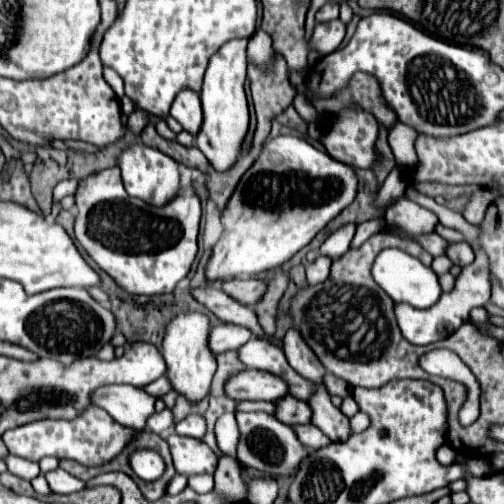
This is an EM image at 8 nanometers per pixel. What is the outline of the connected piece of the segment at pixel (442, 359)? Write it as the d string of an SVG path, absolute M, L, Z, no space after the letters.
M434 349L420 359L420 367L430 375L440 375L464 383L468 387L468 395L474 395L474 407L480 405L480 383L476 383L474 373L456 353L446 349Z

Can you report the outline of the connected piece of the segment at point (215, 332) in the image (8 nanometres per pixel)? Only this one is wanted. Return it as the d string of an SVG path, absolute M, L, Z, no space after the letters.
M222 323L218 327L212 327L208 343L210 343L212 353L218 355L230 349L240 349L240 345L244 345L250 337L252 337L250 329L244 329L234 323Z

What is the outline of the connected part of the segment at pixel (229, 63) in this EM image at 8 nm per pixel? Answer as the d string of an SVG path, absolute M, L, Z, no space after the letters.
M232 39L220 47L220 51L210 59L210 65L204 75L202 93L200 93L202 109L204 109L204 123L196 137L196 147L204 153L208 163L220 173L236 163L242 151L242 143L248 133L248 125L250 125L248 101L244 93L246 43L248 39Z

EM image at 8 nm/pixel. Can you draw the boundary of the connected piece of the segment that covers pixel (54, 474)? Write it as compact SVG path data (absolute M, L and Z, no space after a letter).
M54 469L46 473L46 481L54 493L74 493L74 491L84 489L84 481L78 481L64 469Z

